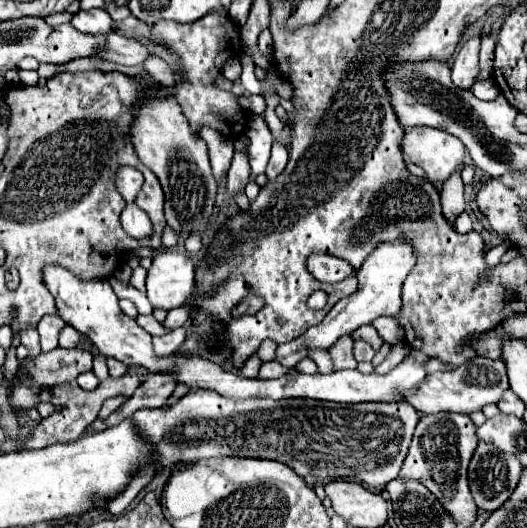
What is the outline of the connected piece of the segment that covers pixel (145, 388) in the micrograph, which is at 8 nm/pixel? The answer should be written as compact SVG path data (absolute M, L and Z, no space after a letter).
M150 374L148 380L144 384L140 384L136 388L136 392L128 398L128 402L124 402L108 418L104 418L104 420L98 418L94 424L90 424L90 428L86 428L86 434L102 432L102 428L110 428L110 424L118 424L118 420L126 420L126 416L132 418L132 414L138 408L160 408L160 406L164 406L166 398L172 394L174 386L176 386L176 382L174 382L172 374Z

